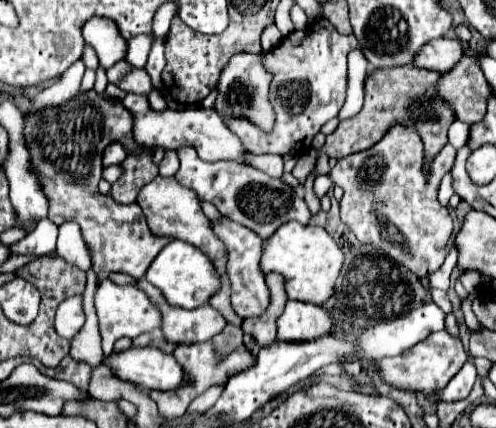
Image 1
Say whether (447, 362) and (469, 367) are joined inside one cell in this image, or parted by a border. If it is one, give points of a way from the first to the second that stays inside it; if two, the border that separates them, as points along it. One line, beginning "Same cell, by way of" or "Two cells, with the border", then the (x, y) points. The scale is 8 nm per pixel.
Two cells, with the border (434, 395), (435, 392), (445, 388), (469, 358)

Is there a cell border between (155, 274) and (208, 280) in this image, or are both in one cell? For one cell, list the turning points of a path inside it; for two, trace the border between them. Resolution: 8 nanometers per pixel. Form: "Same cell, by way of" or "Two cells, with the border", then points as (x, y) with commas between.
Same cell, by way of (194, 268)

